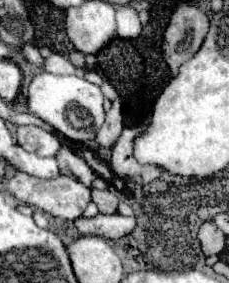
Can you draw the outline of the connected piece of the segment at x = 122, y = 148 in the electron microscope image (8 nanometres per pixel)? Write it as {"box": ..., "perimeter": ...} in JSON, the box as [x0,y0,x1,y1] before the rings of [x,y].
{"box":[111,137,163,185],"perimeter":[[[119,137],[117,143],[113,145],[113,155],[111,155],[111,169],[119,175],[119,177],[127,177],[139,185],[151,183],[155,181],[161,173],[163,167],[159,165],[141,165],[137,163],[137,159],[133,157],[133,145],[135,145],[135,137]]]}

